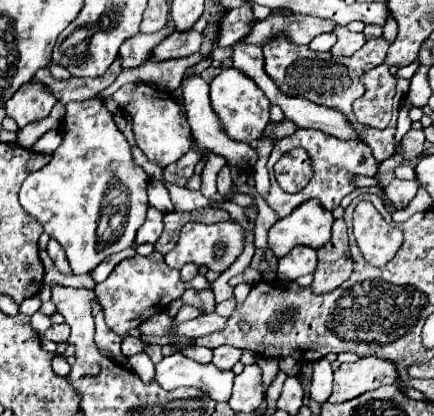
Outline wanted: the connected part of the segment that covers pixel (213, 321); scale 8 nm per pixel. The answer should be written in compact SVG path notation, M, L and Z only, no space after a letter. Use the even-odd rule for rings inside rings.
M204 313L188 323L172 323L172 335L194 339L194 337L202 337L202 335L220 331L224 325L226 325L226 317L220 317L218 313L212 313L212 315Z

